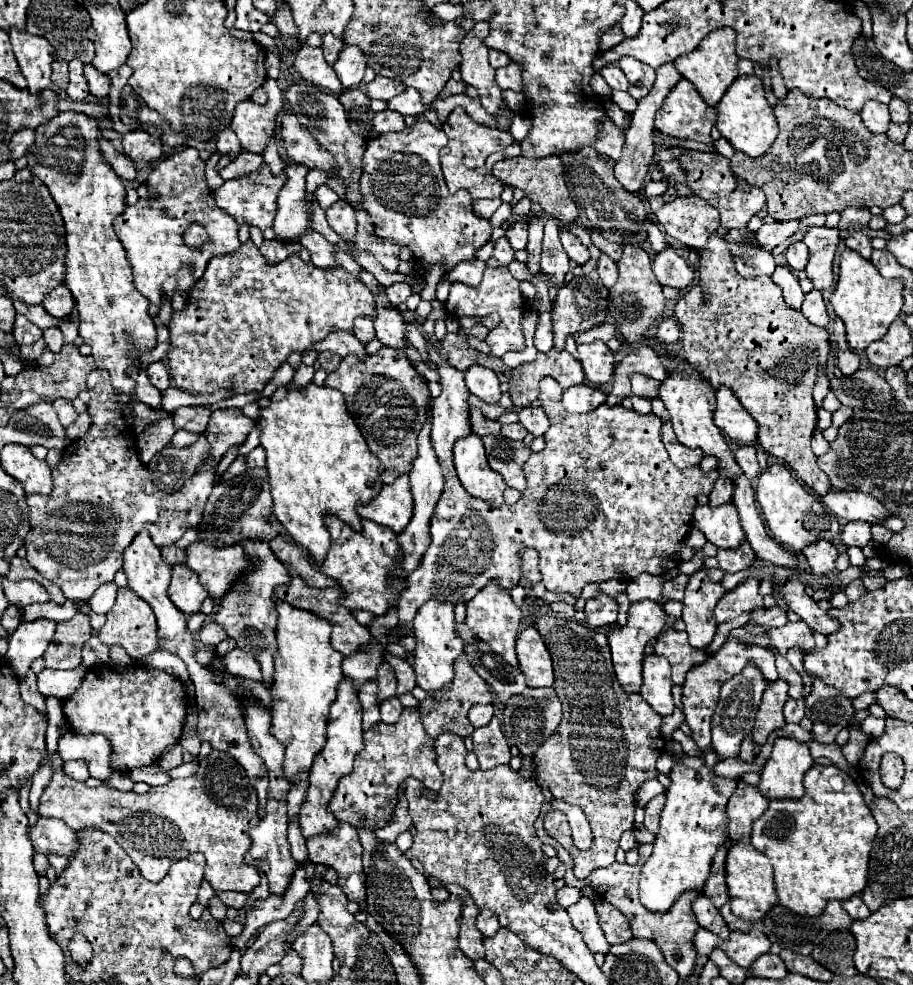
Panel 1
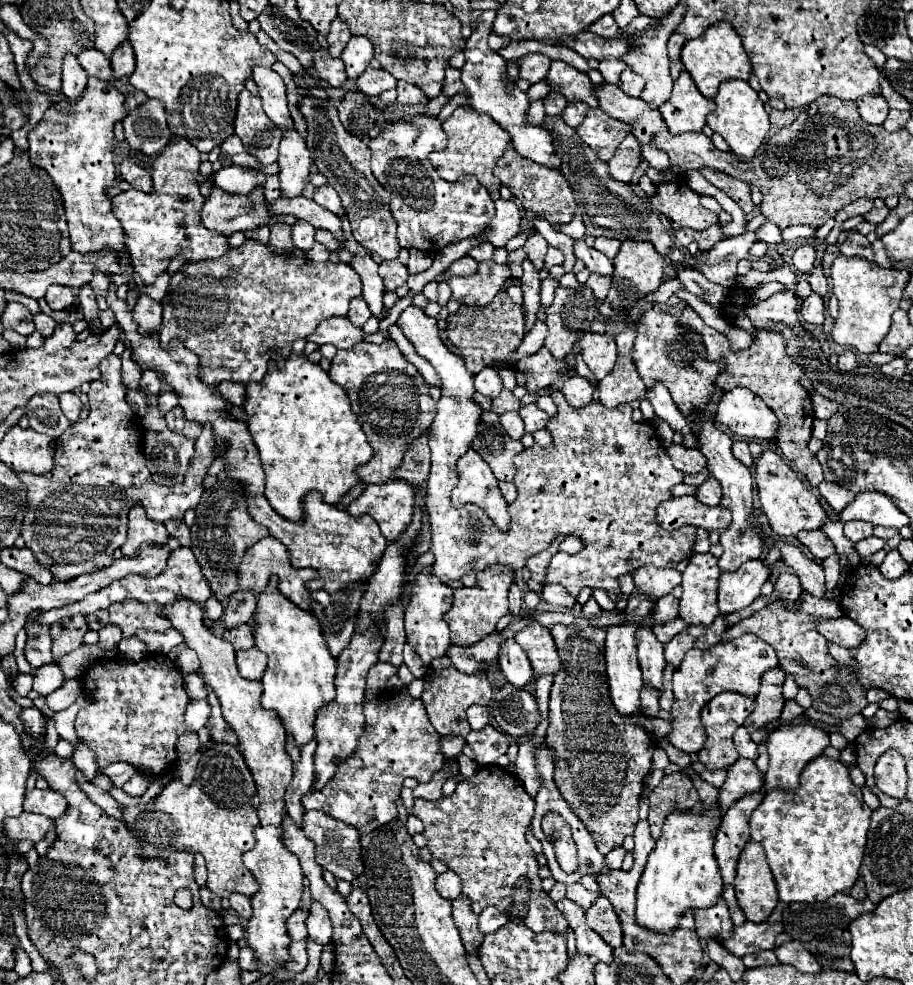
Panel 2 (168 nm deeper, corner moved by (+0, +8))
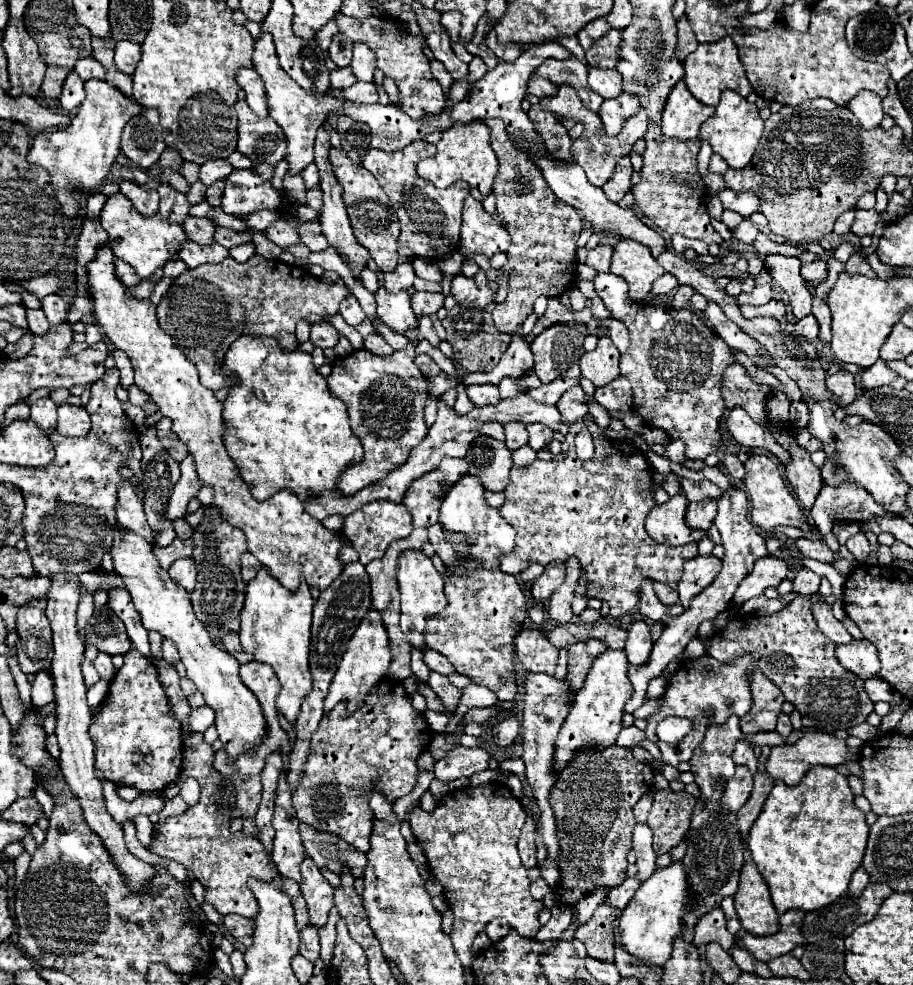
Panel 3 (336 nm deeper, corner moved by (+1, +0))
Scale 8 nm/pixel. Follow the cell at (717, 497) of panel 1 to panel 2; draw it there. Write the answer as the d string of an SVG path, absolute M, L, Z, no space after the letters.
M707 476L705 482L697 488L695 496L697 496L697 500L699 500L701 504L717 506L719 500L721 500L721 486L719 486L719 482L717 482L713 476Z

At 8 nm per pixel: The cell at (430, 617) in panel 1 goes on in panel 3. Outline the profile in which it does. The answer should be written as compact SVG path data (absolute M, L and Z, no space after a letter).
M404 552L404 556L400 558L400 568L398 568L398 584L400 584L400 594L402 594L402 614L400 614L402 632L406 634L408 642L414 648L422 648L426 646L424 642L426 622L440 610L444 610L448 604L444 596L444 580L440 572L434 568L432 560L424 556L424 552Z

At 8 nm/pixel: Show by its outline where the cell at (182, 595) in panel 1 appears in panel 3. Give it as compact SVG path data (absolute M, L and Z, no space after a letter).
M180 558L176 560L172 566L170 566L170 578L184 586L188 592L194 590L194 584L196 584L196 566L194 566L194 560L192 558Z

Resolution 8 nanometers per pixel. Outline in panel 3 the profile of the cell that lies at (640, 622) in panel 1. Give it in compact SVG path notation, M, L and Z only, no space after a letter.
M608 648L602 652L584 682L584 688L576 694L576 700L568 712L568 718L564 720L558 740L556 740L556 758L554 758L554 768L556 772L564 768L562 764L568 764L572 760L572 754L584 746L600 744L600 746L610 746L616 742L616 736L622 730L622 716L624 716L624 706L632 698L632 682L628 678L628 658L624 650L612 650Z

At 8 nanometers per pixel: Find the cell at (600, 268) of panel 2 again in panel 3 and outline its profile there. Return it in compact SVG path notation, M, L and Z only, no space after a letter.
M596 272L594 288L612 316L622 320L630 330L630 348L620 358L620 374L626 376L632 384L634 410L644 418L644 424L662 428L670 438L682 438L686 442L686 458L704 460L708 454L716 452L722 438L718 432L718 420L724 412L724 400L720 396L720 374L724 374L724 370L734 362L728 344L714 334L700 314L694 314L690 308L666 310L662 306L648 306L648 312L644 312L644 306L628 300L628 284L616 274Z

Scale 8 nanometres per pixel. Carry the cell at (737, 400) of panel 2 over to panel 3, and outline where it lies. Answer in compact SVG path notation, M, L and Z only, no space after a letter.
M736 406L730 410L730 416L726 420L726 426L728 426L728 432L730 436L742 444L742 446L760 446L760 448L766 448L768 452L772 452L782 464L788 462L788 452L774 440L774 436L762 426L762 424L756 424L748 412L742 408L742 406Z

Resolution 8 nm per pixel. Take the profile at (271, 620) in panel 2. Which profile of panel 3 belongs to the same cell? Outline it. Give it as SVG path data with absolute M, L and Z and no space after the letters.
M260 570L256 578L246 588L246 602L240 612L240 642L242 648L254 656L254 660L270 664L280 680L280 694L276 698L280 714L286 716L290 724L296 724L296 718L300 714L300 706L306 700L306 696L312 692L312 674L310 674L310 622L312 622L312 606L314 600L310 596L308 584L302 584L298 592L286 590L268 570Z

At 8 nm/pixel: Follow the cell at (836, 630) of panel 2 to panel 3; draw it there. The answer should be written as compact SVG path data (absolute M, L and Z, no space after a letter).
M854 638L850 644L836 646L836 658L846 670L854 672L862 680L874 678L876 672L880 672L878 652L876 652L874 644L868 640Z

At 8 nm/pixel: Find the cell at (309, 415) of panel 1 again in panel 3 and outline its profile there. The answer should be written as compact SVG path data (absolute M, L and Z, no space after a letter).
M240 336L228 348L224 356L224 368L240 376L240 384L232 386L228 398L224 400L222 416L226 420L226 450L240 468L240 476L256 500L268 500L276 492L288 488L296 492L302 502L316 502L320 492L336 490L340 474L352 462L362 460L362 444L350 430L348 412L338 398L330 396L326 380L314 368L308 352L280 352L276 340Z

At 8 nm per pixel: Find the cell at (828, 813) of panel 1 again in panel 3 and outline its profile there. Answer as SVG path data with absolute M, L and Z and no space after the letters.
M814 766L806 772L798 786L786 786L780 780L774 782L774 788L768 794L760 816L750 828L746 846L752 852L752 860L756 862L760 874L770 888L772 902L778 914L784 914L792 908L806 912L818 910L844 896L848 892L854 870L862 864L868 830L870 828L864 820L864 812L854 806L854 794L848 786L846 776L842 776L834 768Z

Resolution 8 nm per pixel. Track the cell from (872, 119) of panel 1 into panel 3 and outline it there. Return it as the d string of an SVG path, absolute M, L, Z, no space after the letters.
M858 92L848 108L854 112L854 116L858 118L860 126L866 130L872 130L876 126L880 126L884 112L882 112L882 98L872 94L872 92Z

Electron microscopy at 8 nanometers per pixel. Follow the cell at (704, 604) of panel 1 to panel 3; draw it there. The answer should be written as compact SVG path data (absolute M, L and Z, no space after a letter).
M696 556L692 560L686 560L684 574L678 582L680 604L688 608L692 598L698 596L714 580L720 568L722 568L722 562L716 556Z

